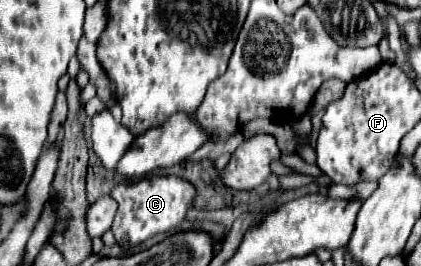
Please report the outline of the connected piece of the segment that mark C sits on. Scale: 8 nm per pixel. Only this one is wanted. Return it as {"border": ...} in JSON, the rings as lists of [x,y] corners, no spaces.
{"border":[[[154,175],[154,177],[144,177],[140,181],[134,181],[134,183],[120,183],[112,189],[110,195],[118,201],[118,213],[114,217],[112,233],[118,245],[128,249],[146,241],[148,237],[154,237],[158,233],[168,233],[170,229],[178,227],[184,221],[186,211],[194,201],[196,189],[180,177]]]}

